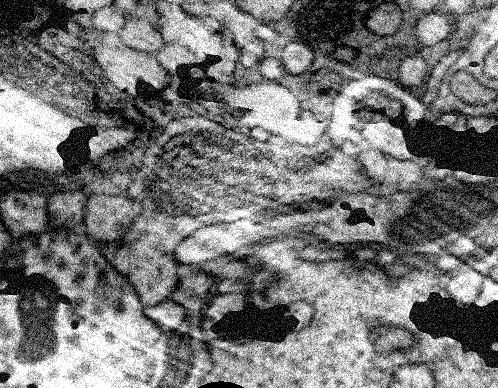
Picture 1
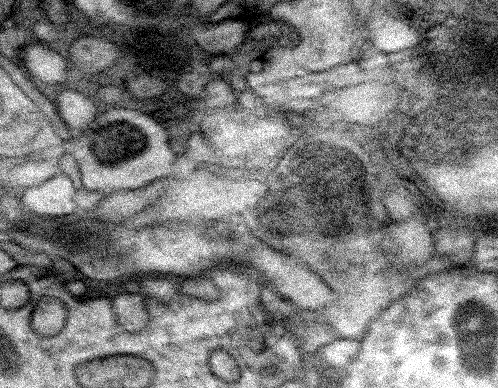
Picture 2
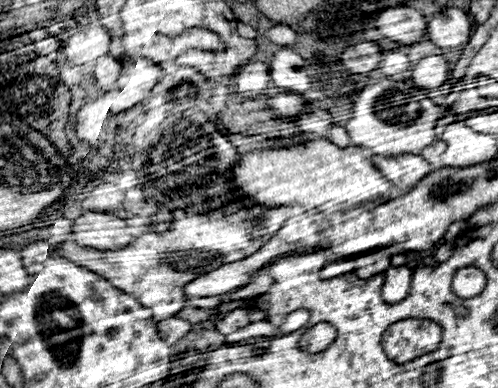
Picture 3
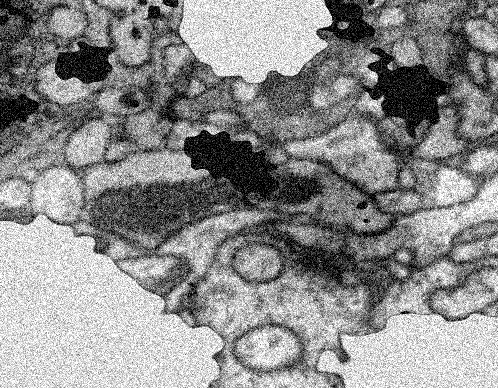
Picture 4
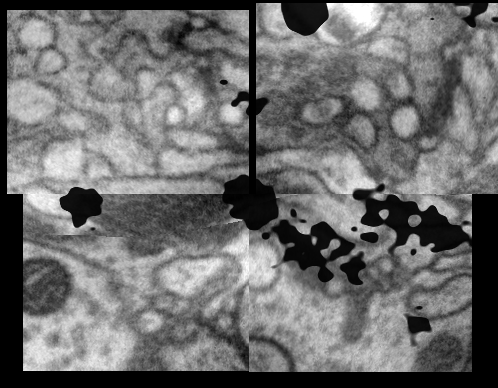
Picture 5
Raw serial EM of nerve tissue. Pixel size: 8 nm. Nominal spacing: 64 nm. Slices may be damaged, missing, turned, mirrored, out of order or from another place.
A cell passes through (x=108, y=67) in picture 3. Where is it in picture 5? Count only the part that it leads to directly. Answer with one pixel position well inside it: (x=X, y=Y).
(x=49, y=61)

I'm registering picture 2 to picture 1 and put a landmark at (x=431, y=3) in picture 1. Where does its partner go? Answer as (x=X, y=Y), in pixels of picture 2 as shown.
(x=41, y=37)

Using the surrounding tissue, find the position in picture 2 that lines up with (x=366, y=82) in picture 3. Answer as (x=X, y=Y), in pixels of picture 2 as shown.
(x=147, y=111)

